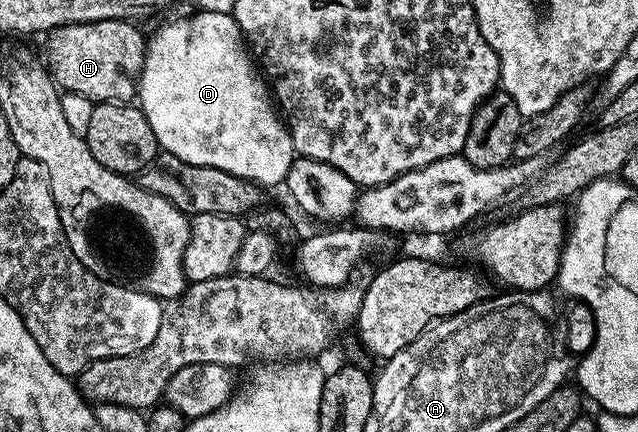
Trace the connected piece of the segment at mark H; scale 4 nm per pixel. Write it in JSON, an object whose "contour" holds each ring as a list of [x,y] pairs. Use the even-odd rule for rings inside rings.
{"contour":[[[129,21],[76,23],[51,29],[46,41],[45,64],[59,90],[84,95],[101,103],[116,101],[130,103],[136,97],[136,78],[146,61],[147,38],[142,38],[137,24]]]}

